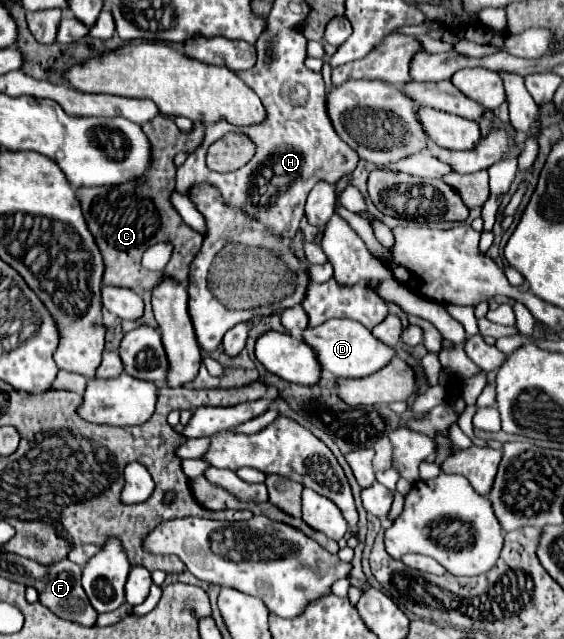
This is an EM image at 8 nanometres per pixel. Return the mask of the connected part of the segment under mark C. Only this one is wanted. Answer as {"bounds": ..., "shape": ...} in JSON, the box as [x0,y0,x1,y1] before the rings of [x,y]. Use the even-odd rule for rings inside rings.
{"bounds":[77,114,205,290],"shape":[[[157,114],[151,122],[145,122],[141,126],[145,130],[145,136],[151,144],[151,166],[149,170],[139,178],[131,180],[119,186],[101,186],[101,188],[79,188],[77,200],[81,204],[85,224],[89,232],[93,234],[97,248],[103,256],[105,274],[103,284],[107,286],[123,286],[131,290],[151,290],[161,278],[157,278],[155,272],[149,272],[141,266],[143,252],[161,242],[171,240],[175,246],[171,262],[169,262],[169,276],[177,282],[185,282],[189,276],[189,266],[201,248],[203,236],[197,234],[193,228],[189,228],[177,210],[173,210],[169,202],[169,194],[175,188],[175,166],[173,156],[177,152],[195,152],[197,146],[201,146],[205,126],[201,122],[193,124],[191,132],[181,132],[173,118]],[[165,198],[167,198],[167,212],[165,212]]]}

